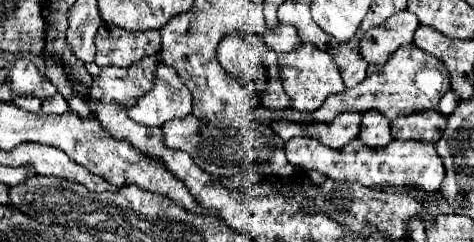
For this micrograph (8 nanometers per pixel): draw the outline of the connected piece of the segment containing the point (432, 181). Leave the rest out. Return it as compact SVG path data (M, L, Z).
M294 137L292 141L286 141L284 149L286 149L288 161L300 169L306 169L306 171L314 169L324 173L330 179L360 183L366 187L416 185L426 191L438 191L444 179L444 165L442 165L442 159L436 155L436 149L432 143L394 139L392 143L388 143L388 147L370 149L370 147L364 147L364 143L360 143L360 139L356 137L352 139L352 143L346 143L342 149L332 149L312 137Z

